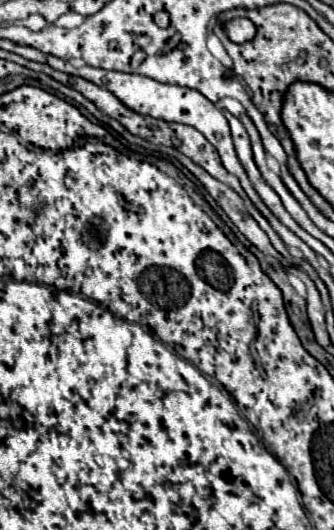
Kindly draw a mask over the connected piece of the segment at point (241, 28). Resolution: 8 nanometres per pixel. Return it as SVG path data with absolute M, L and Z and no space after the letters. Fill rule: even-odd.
M230 19L222 23L222 27L232 43L246 43L250 41L250 37L256 35L256 27L250 19Z

